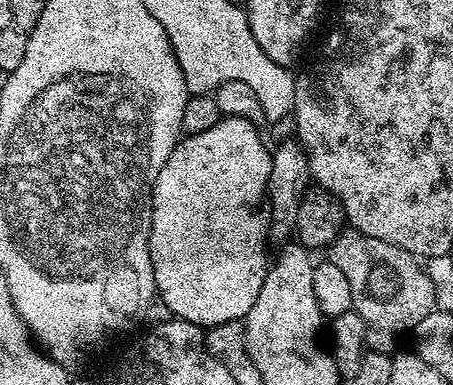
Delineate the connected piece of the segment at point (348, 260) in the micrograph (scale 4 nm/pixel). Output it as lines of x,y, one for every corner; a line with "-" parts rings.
351,227
345,228
338,235
333,245
326,250
327,260
334,263
346,275
350,283
350,295
352,296
352,308
361,317
364,324
364,343
371,352
395,354
401,348
400,340
411,334
437,308
436,285
428,278
428,273
423,269
421,262
407,253
402,247
394,243
382,243
382,239
374,239
370,235
360,233

